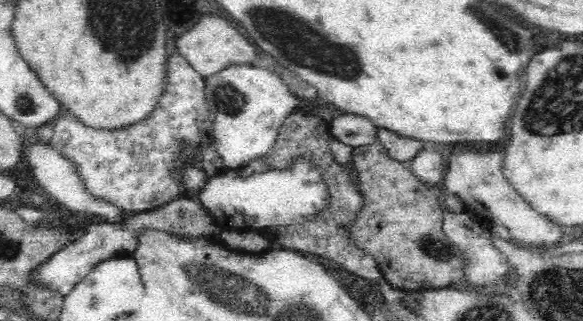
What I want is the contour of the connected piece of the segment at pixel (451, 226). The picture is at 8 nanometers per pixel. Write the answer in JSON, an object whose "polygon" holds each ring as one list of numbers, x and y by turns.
{"polygon":[[450,211,444,214,442,229,448,241,453,242,453,245,463,253,464,277,471,286,477,288,477,286,491,286,491,284,501,284,501,282,507,282,508,286,509,280,512,278,512,269,506,256,492,244,493,234,490,229,482,228,479,221,471,218,469,214]]}

